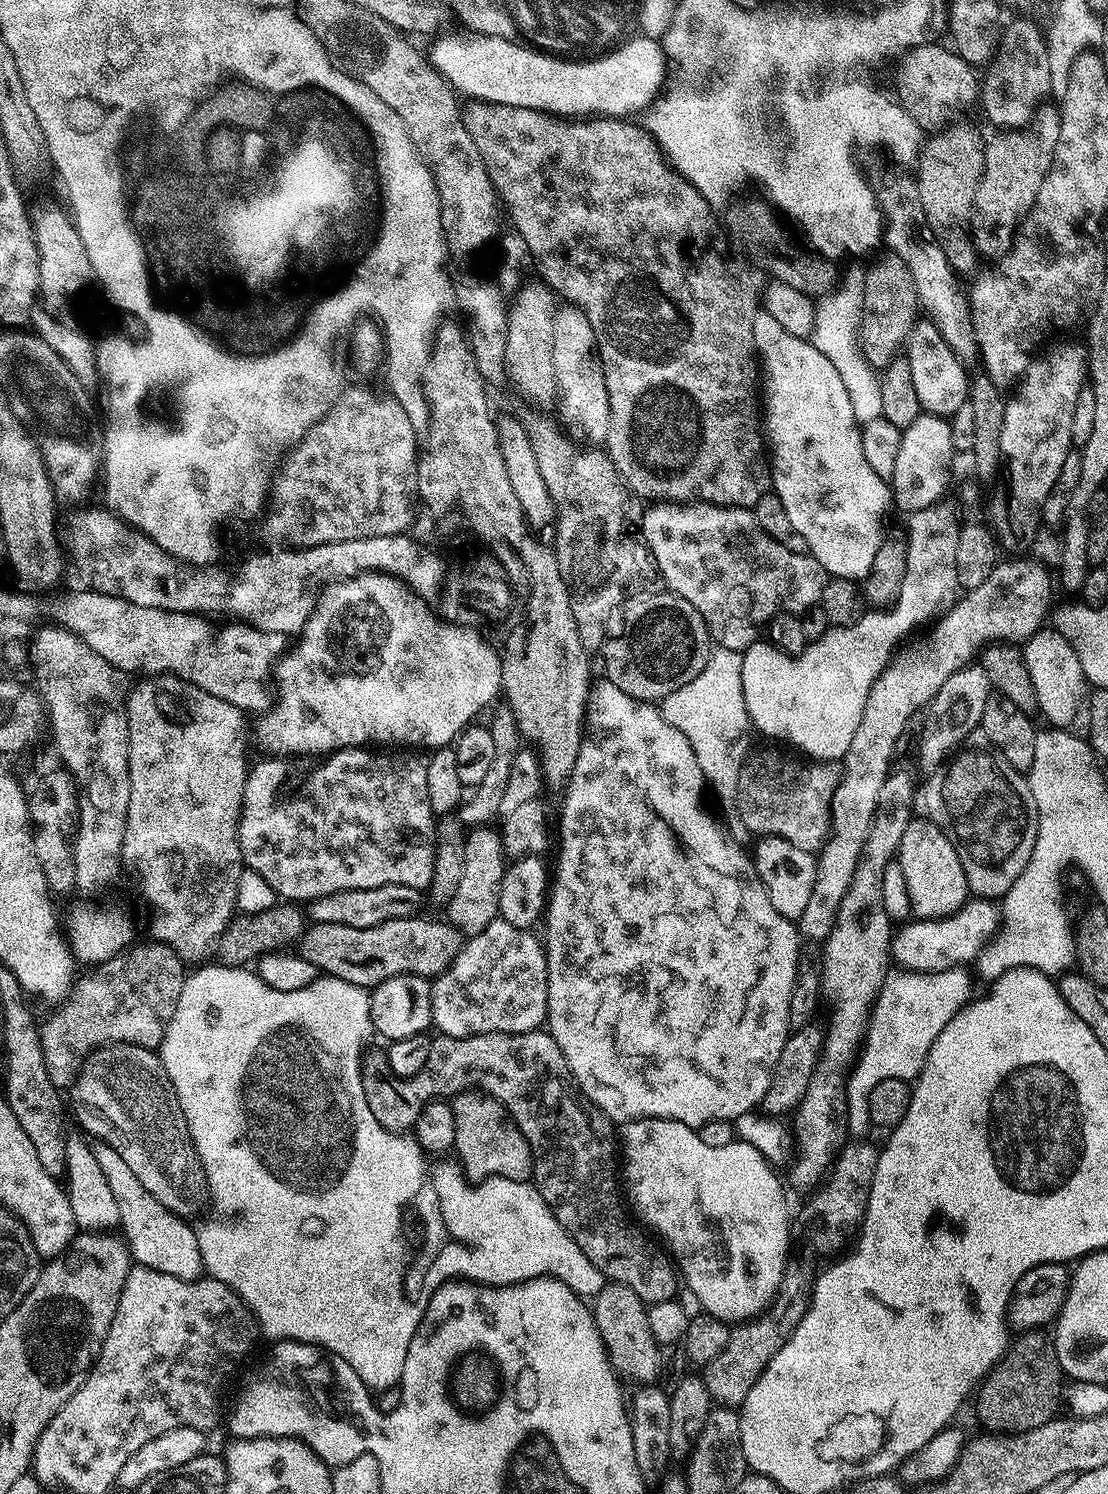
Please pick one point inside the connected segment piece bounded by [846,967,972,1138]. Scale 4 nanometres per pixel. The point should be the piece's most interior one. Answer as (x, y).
(912, 1008)

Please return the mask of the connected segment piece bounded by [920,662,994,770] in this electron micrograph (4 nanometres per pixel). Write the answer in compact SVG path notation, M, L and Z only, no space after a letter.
M976 662L964 665L954 674L950 674L946 682L942 682L938 694L932 699L932 703L927 705L928 717L924 720L924 733L920 736L920 760L925 764L925 769L939 768L967 741L964 739L972 731L980 728L986 702L993 692L993 684L987 680L986 672Z

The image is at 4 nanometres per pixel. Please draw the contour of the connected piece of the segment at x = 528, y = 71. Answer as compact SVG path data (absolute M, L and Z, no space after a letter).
M459 31L448 32L433 42L430 64L461 97L473 96L476 102L529 108L556 118L588 118L593 114L624 118L627 112L647 109L666 77L661 41L643 34L607 54L580 60L584 58L561 58L524 42L516 44L515 39Z

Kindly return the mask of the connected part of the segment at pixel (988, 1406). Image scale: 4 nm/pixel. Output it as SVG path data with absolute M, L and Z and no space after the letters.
M1024 1330L1020 1336L1011 1341L1004 1359L999 1360L995 1368L980 1381L975 1393L976 1416L985 1433L988 1434L1015 1434L1018 1432L1029 1432L1046 1422L1050 1422L1057 1415L1056 1403L1062 1400L1062 1373L1056 1346L1051 1335L1043 1336L1045 1333L1040 1330Z

